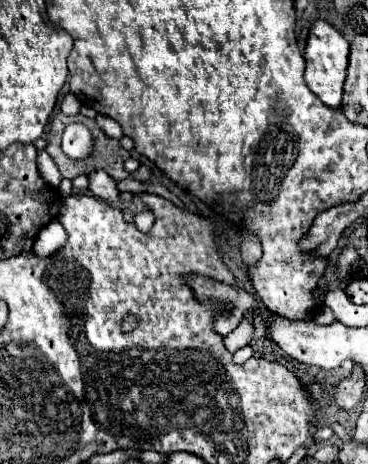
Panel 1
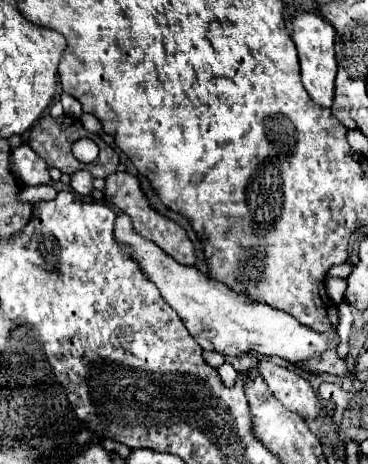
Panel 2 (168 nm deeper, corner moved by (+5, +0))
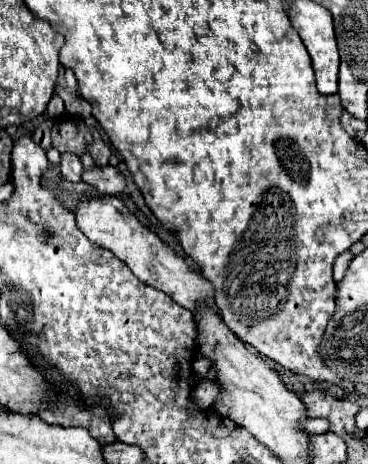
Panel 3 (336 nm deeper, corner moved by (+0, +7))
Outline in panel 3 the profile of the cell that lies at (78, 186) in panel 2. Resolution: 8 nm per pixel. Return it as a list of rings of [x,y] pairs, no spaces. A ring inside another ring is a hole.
[[[62,155],[62,179],[70,181],[70,183],[80,183],[82,181],[82,173],[84,173],[84,165],[80,161],[80,157],[74,155]]]

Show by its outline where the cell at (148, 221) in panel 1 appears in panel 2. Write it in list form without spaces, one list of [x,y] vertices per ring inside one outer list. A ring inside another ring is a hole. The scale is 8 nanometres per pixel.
[[[117,214],[113,234],[117,236],[117,244],[129,254],[129,258],[137,260],[141,272],[145,272],[145,278],[159,288],[163,300],[169,302],[173,310],[177,310],[185,328],[203,350],[219,352],[223,356],[257,352],[263,356],[279,356],[289,362],[307,360],[327,350],[327,338],[299,324],[293,316],[267,304],[251,304],[245,296],[235,294],[225,284],[201,274],[195,266],[183,266],[175,262],[155,242],[139,236],[133,230],[131,218],[127,214]]]

